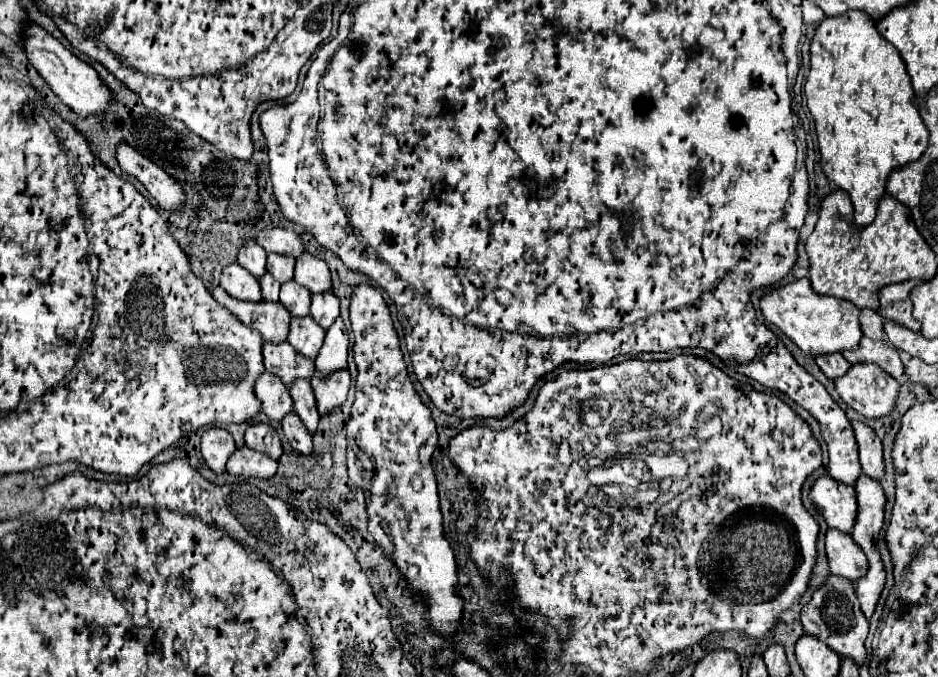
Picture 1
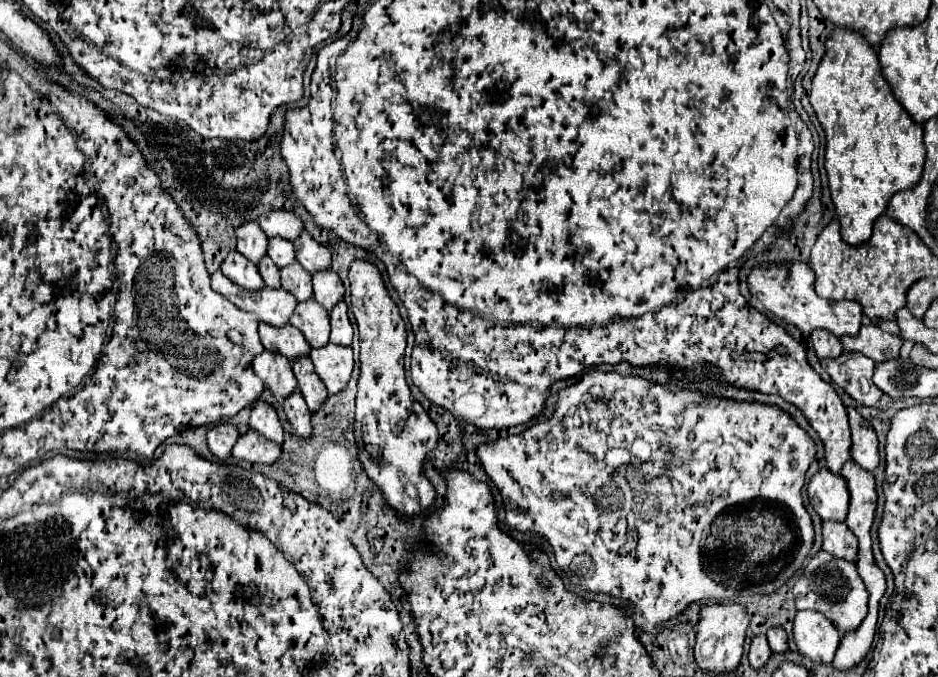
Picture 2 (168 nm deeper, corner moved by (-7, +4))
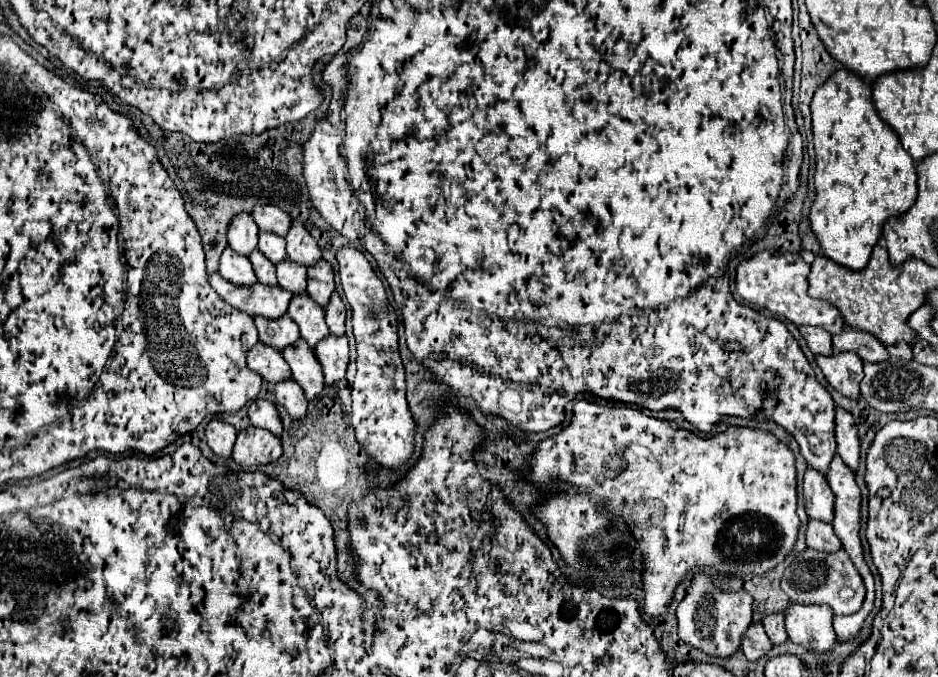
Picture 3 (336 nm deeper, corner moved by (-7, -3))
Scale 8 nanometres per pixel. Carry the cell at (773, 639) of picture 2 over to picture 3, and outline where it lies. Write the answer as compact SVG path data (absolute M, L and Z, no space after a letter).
M782 612L766 614L762 618L762 626L764 626L768 638L772 640L772 644L782 644L788 638L786 636L786 628L784 628L784 614Z

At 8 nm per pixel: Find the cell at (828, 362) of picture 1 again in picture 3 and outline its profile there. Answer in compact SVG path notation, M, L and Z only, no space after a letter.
M800 326L798 330L804 336L812 354L822 354L822 356L832 354L832 336L826 330L812 326Z

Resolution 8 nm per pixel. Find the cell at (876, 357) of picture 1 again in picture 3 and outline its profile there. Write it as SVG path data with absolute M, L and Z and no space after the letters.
M846 330L832 336L832 346L838 352L856 352L864 362L882 362L888 358L886 346L862 330Z

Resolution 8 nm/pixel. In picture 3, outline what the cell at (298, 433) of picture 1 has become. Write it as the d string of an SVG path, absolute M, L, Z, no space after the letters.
M288 378L286 382L278 382L274 386L274 392L278 404L282 404L292 418L302 418L306 414L308 400L304 396L304 390L292 378Z

